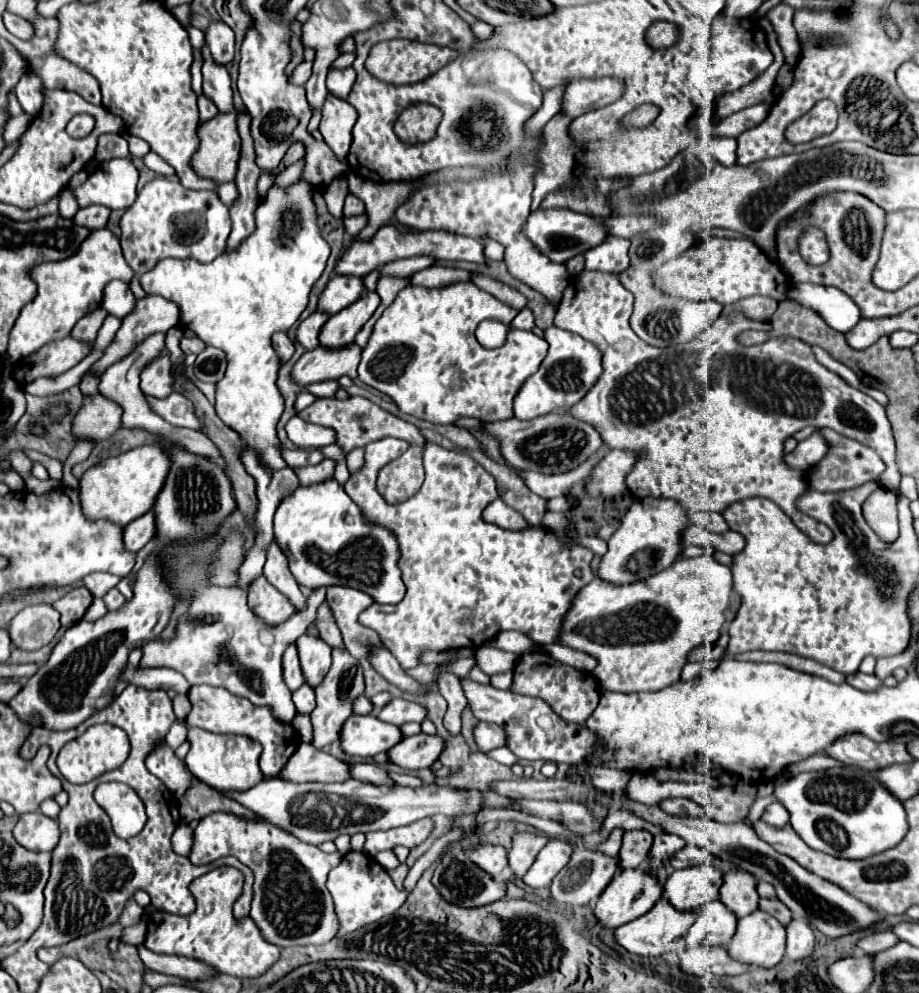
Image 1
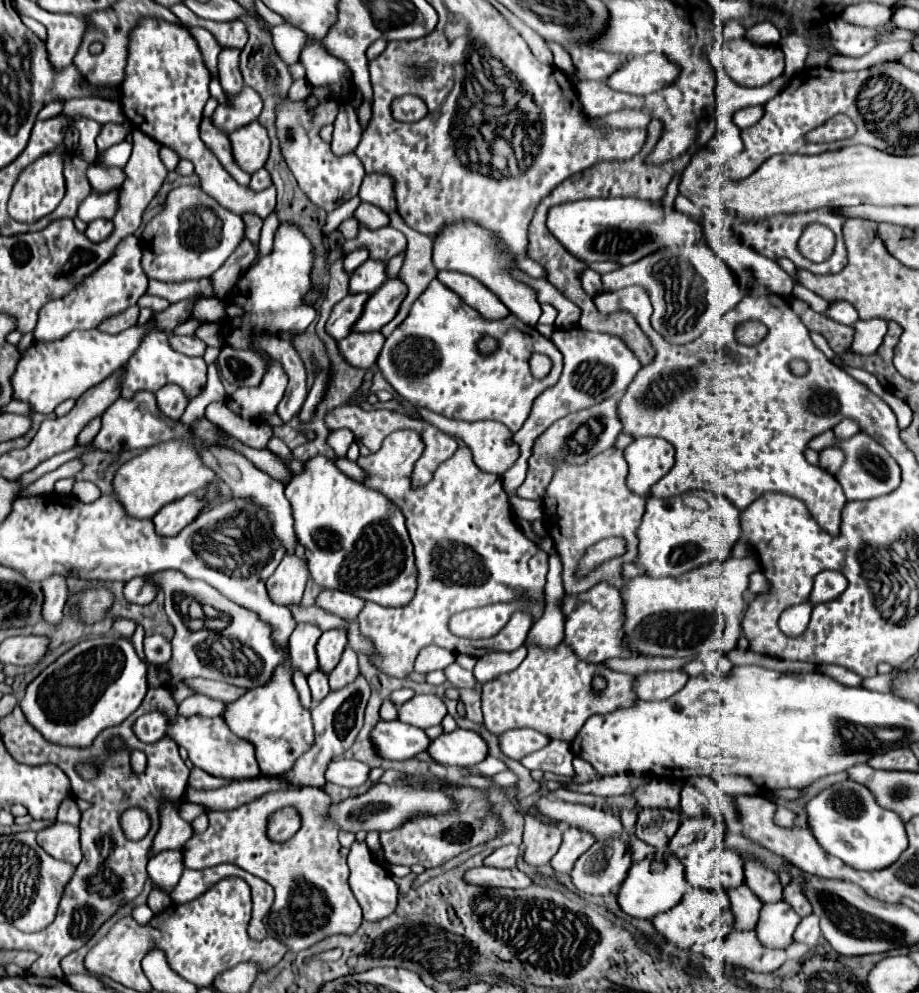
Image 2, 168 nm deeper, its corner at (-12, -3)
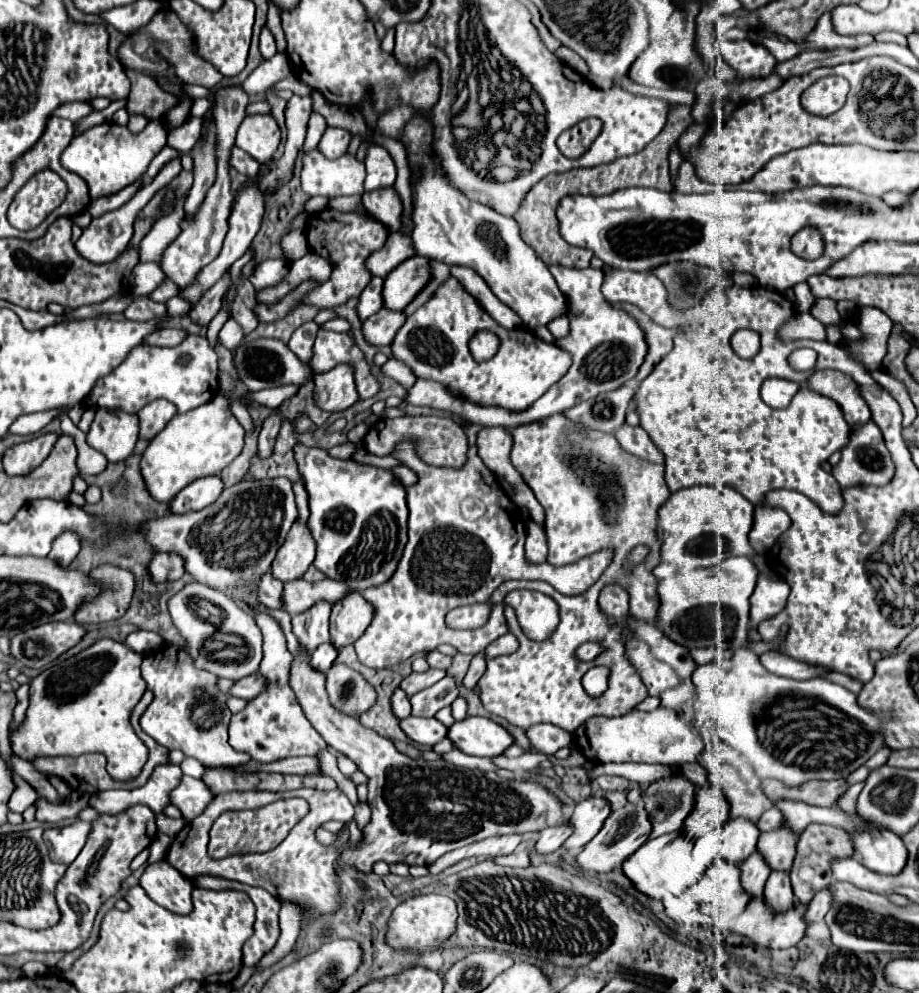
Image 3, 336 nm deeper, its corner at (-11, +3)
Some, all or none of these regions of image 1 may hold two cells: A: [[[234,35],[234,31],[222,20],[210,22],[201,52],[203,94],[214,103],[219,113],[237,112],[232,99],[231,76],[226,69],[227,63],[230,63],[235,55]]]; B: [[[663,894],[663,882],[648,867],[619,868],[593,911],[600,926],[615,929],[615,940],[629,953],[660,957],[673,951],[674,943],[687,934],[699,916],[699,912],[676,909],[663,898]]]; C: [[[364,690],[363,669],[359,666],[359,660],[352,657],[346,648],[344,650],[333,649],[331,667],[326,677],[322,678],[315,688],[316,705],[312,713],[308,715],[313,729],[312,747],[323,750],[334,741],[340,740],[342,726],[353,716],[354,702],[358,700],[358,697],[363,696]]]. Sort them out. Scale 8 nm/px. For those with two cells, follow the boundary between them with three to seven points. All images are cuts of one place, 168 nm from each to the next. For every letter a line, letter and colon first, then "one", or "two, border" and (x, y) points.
A: two, border (205, 44), (210, 58), (215, 63), (225, 66)
B: two, border (662, 899), (659, 899), (644, 914), (621, 924), (615, 929)
C: one

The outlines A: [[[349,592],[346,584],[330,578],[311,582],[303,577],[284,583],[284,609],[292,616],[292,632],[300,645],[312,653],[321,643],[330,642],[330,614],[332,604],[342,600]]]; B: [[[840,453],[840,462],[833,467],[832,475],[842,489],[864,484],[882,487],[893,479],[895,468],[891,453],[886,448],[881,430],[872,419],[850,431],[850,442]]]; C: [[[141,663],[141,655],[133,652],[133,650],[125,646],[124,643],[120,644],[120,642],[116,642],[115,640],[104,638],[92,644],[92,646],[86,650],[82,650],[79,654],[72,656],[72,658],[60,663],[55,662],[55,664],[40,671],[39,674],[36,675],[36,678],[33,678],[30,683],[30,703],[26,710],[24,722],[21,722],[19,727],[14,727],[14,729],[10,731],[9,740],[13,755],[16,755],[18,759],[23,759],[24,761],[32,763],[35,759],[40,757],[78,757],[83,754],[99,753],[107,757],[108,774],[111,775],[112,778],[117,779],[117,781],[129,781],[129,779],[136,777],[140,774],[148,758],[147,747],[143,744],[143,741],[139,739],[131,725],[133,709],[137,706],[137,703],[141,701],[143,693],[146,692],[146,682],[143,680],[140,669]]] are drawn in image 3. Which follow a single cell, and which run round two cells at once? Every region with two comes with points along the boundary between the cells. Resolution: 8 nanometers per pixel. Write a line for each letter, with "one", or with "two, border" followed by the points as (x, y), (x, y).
A: two, border (331, 605), (327, 600), (318, 600), (311, 607), (292, 617)
B: one
C: one

